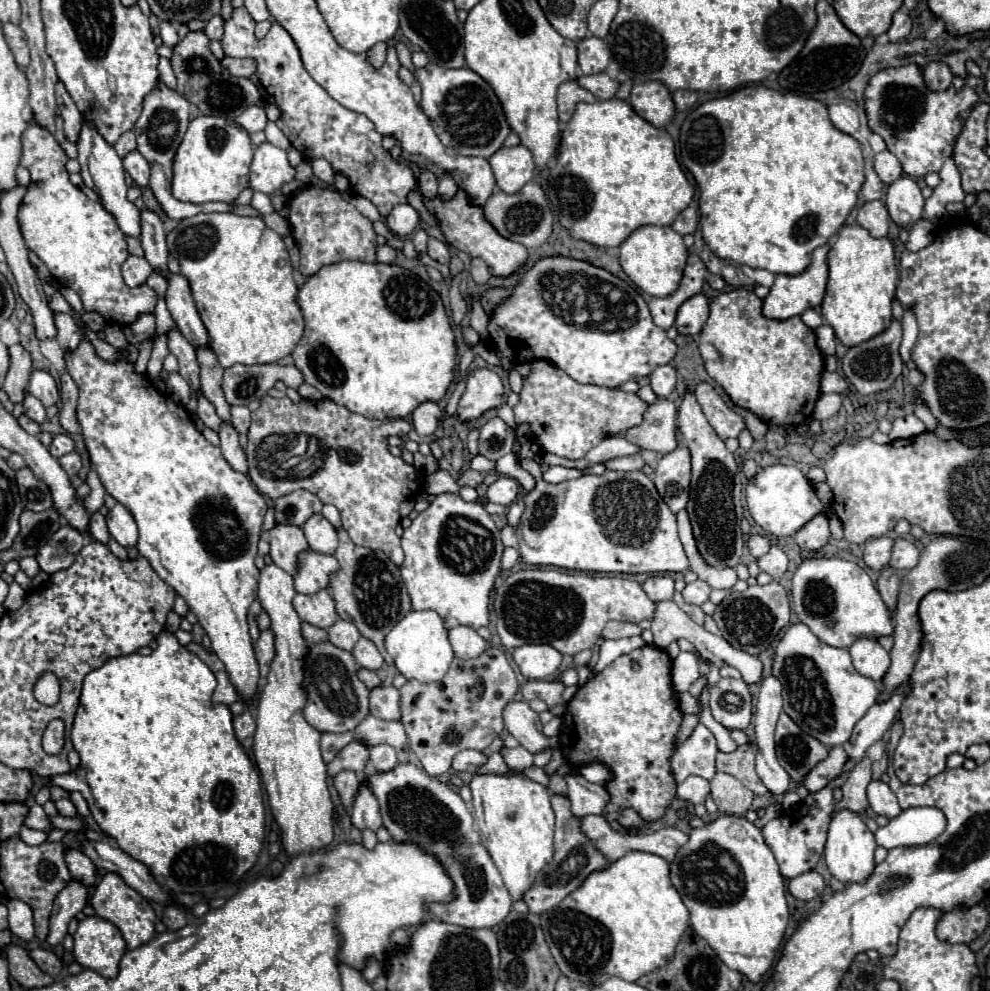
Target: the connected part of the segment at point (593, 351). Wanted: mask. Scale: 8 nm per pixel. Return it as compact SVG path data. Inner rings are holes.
M562 255L542 257L526 271L512 295L494 307L488 319L488 337L492 351L500 359L516 365L546 359L566 371L574 381L600 387L618 387L620 383L648 377L658 365L670 363L676 355L676 343L666 337L664 329L654 325L646 301L630 283L588 261ZM592 317L596 317L596 329L592 329Z

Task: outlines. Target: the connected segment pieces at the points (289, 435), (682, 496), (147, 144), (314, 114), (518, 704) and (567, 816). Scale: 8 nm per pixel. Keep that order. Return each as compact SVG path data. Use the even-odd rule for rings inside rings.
M264 395L260 399L260 407L252 413L252 425L248 431L248 445L246 445L248 475L258 487L258 491L270 499L278 499L296 489L308 489L314 495L318 495L322 503L336 505L342 517L342 527L348 531L350 539L356 545L380 549L390 557L394 565L402 565L404 553L400 547L400 537L396 535L396 527L400 523L398 505L414 495L416 481L418 481L418 493L422 491L424 477L416 471L416 467L406 465L400 457L394 457L390 453L388 437L406 435L410 429L412 425L406 419L384 419L384 421L368 419L364 415L348 411L346 407L330 399L320 399L320 401L300 399L298 403L294 403L288 397L274 399L270 395ZM298 435L308 435L308 451L304 455L292 455L292 449L298 443Z
M680 445L658 461L654 483L672 513L686 507L690 491L690 451L686 445Z
M158 81L158 85L144 97L142 103L142 113L134 125L136 131L136 139L138 139L138 151L144 155L144 159L150 163L150 189L154 191L158 203L162 205L162 209L166 211L166 215L170 219L186 219L186 217L194 217L196 213L204 211L204 213L214 213L214 211L228 211L234 209L234 203L204 203L204 205L192 205L192 203L182 203L178 199L172 197L170 193L170 181L172 181L172 159L174 153L186 133L186 127L190 123L190 103L176 93L174 89L166 87L162 81Z
M238 7L238 9L232 11L232 15L228 19L224 19L224 37L222 37L220 43L222 43L224 55L228 55L228 57L248 57L248 59L254 59L256 61L256 75L252 79L256 81L256 77L258 77L258 85L264 89L266 97L270 101L274 101L274 105L280 109L280 117L278 117L276 125L288 137L288 141L292 143L292 147L296 147L306 161L326 159L336 173L342 173L350 181L354 193L370 199L378 207L378 211L380 211L382 217L386 217L396 205L406 203L410 191L414 191L416 185L418 185L416 183L416 177L414 177L412 169L408 167L408 163L394 161L392 155L390 155L390 151L386 151L382 147L382 135L376 131L374 123L366 115L354 113L354 111L338 105L308 75L308 71L302 65L300 51L298 51L294 39L290 37L290 33L282 25L276 23L276 27L270 27L268 35L262 37L262 39L258 39L254 35L254 27L256 27L256 21L250 17L250 13L244 7Z
M510 701L504 707L502 715L504 715L504 727L530 753L536 753L538 749L550 745L550 741L542 735L542 723L538 719L538 713L526 701Z
M550 795L550 803L556 815L556 835L554 835L554 857L552 861L538 871L534 885L522 895L522 901L528 905L530 913L544 913L562 901L568 893L572 893L594 869L602 869L608 861L594 849L592 841L580 831L580 821L574 819L570 811L570 799L566 795Z

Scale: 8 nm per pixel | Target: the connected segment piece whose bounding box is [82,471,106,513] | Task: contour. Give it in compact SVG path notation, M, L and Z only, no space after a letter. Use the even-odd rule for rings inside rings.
M90 471L90 473L88 473L88 477L94 477L94 487L92 487L90 495L88 495L86 499L82 499L82 505L84 505L84 509L86 509L88 513L96 513L96 511L104 505L106 489L102 487L102 483L100 483L100 479L96 477L96 473L94 473L94 471Z

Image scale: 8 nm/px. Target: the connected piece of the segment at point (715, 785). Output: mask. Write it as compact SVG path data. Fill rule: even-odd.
M716 773L710 781L712 799L720 813L726 815L742 815L752 807L754 793L742 785L736 777L728 773Z

